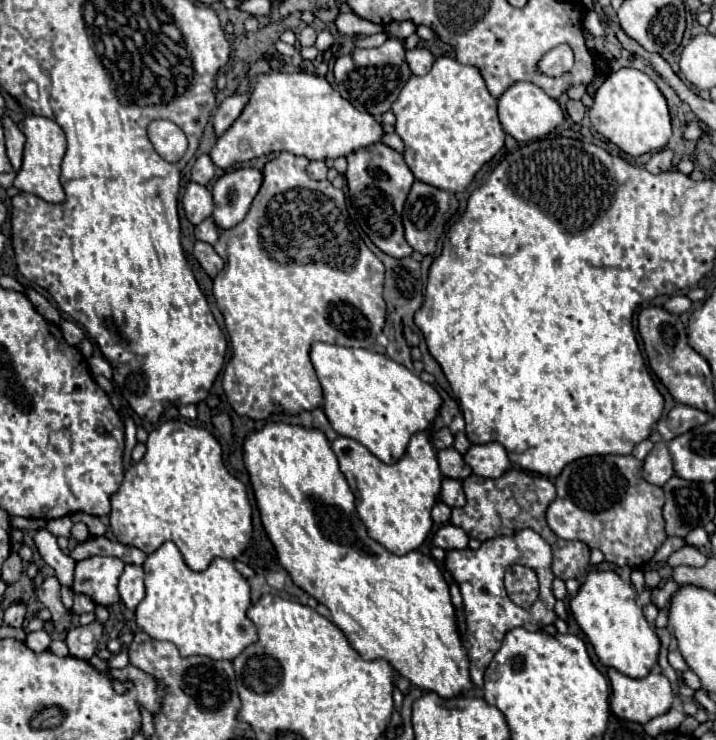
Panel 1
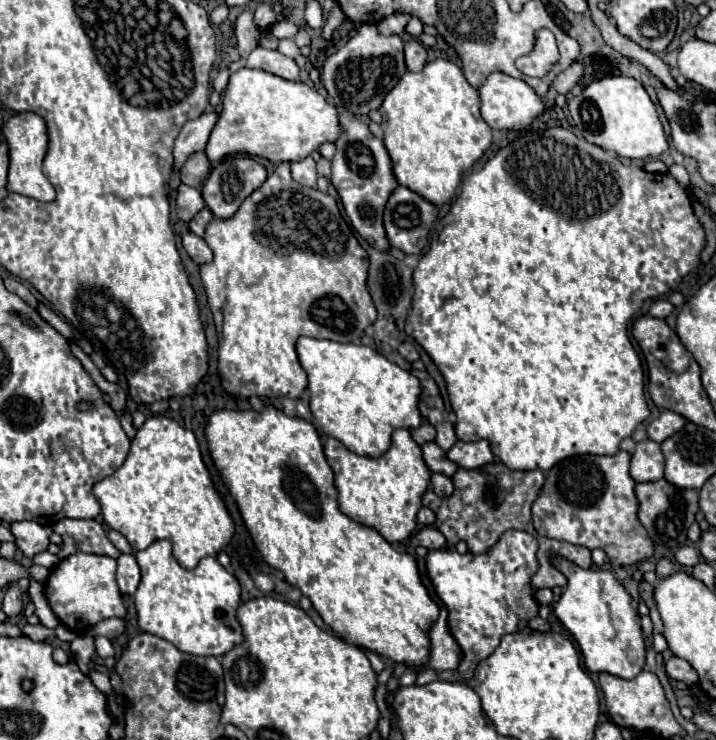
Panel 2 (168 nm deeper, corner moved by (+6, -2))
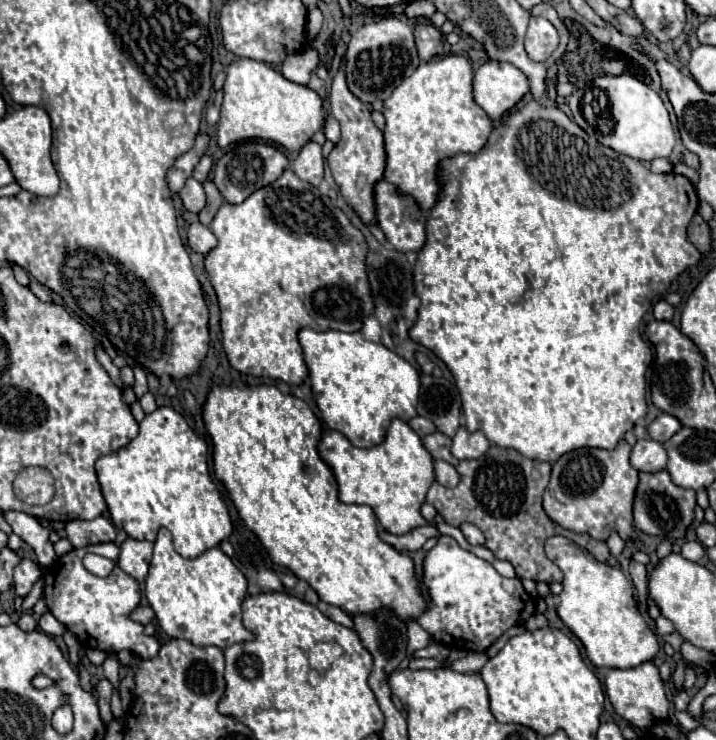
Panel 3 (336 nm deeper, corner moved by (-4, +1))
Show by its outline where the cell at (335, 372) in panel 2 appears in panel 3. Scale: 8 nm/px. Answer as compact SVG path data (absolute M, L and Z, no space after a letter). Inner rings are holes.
M302 328L298 340L324 422L330 430L342 432L354 446L378 446L392 420L412 420L416 416L420 374L384 344L368 342L362 332L314 332L312 328Z

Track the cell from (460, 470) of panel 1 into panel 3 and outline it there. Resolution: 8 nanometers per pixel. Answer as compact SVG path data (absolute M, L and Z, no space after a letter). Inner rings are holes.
M442 432L428 434L428 436L422 438L422 442L424 442L424 446L428 448L428 452L432 454L434 460L444 460L444 462L448 462L448 464L452 464L452 466L458 464L458 460L456 460L456 458L452 456L452 452L450 452L452 440L450 440L448 436L444 436Z

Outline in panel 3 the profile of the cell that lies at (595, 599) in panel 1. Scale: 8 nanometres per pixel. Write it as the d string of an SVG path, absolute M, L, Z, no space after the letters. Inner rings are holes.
M564 536L546 540L546 556L564 572L558 616L582 640L586 656L594 666L636 668L658 654L660 646L656 634L638 612L634 584L620 568L594 560L590 552L578 548Z

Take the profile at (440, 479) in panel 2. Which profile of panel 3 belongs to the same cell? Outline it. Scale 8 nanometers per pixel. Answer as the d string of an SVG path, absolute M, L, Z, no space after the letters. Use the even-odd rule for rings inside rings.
M436 460L436 462L434 462L434 472L436 472L436 480L438 480L442 486L446 486L446 488L454 488L454 486L458 486L458 482L460 482L460 476L458 476L456 468L454 468L452 464L448 464L448 462Z

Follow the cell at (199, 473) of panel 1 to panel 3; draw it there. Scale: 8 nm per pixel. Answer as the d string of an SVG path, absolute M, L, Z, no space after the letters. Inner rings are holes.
M156 408L148 414L140 422L140 434L126 448L96 460L96 474L114 526L124 528L128 536L136 540L154 542L158 530L164 526L172 532L174 548L180 556L198 558L202 552L220 546L220 542L232 534L228 508L208 470L208 446L198 434L194 434L182 414L172 408Z

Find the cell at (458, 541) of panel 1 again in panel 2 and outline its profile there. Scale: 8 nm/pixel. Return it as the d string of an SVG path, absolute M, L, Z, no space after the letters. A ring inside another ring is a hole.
M422 527L412 537L408 537L404 541L404 545L412 545L412 547L422 545L426 549L442 549L442 547L446 547L446 539L444 539L444 535L440 535L440 531L436 527Z

